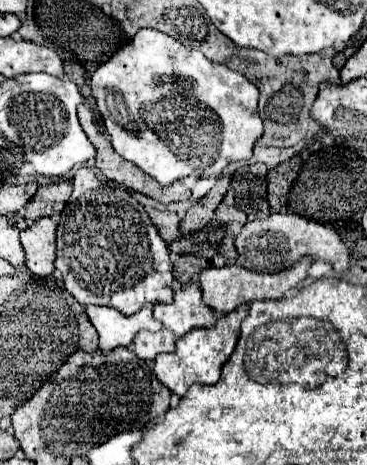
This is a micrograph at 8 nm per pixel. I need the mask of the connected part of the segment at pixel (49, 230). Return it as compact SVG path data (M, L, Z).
M41 217L21 233L27 269L37 277L49 277L55 271L55 229L57 221L53 217Z

